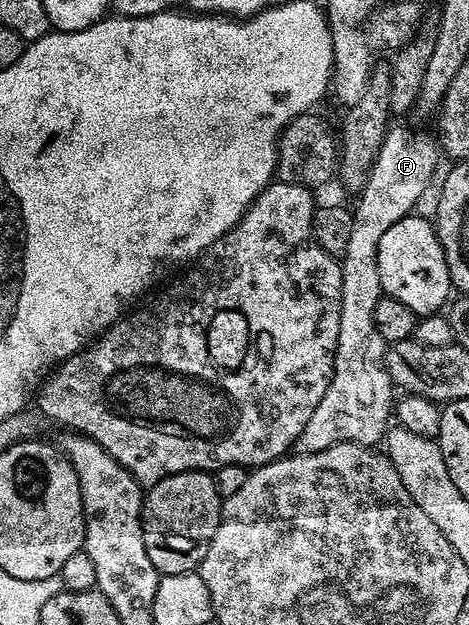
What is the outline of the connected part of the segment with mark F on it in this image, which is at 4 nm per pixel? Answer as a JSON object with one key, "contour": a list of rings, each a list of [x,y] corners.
{"contour":[[[390,127],[365,188],[356,197],[357,205],[352,205],[351,238],[347,250],[339,258],[343,286],[333,380],[319,406],[315,406],[315,414],[311,414],[307,426],[303,426],[303,434],[299,434],[295,445],[298,453],[327,450],[332,444],[377,446],[390,427],[391,413],[395,408],[395,385],[385,369],[387,345],[375,326],[375,306],[383,294],[377,255],[383,234],[416,209],[413,207],[417,199],[428,190],[433,180],[439,148],[434,137],[430,133],[429,136],[425,132],[416,136],[409,128]]]}

